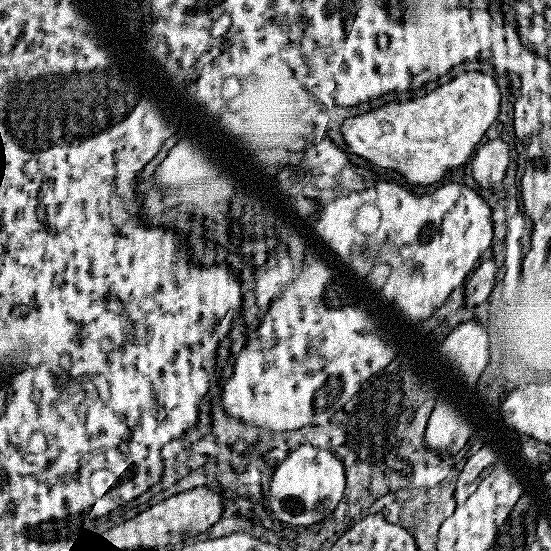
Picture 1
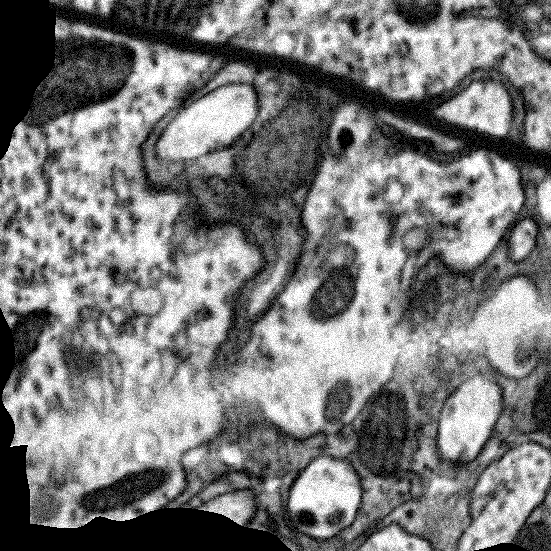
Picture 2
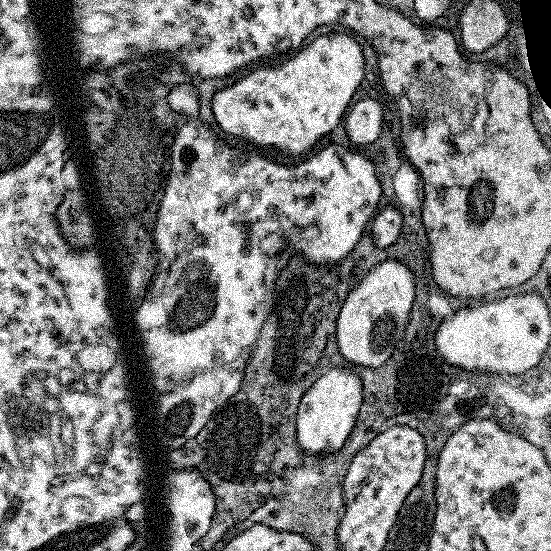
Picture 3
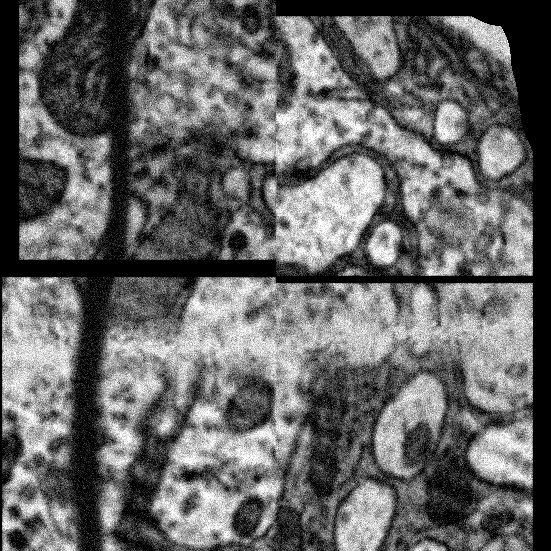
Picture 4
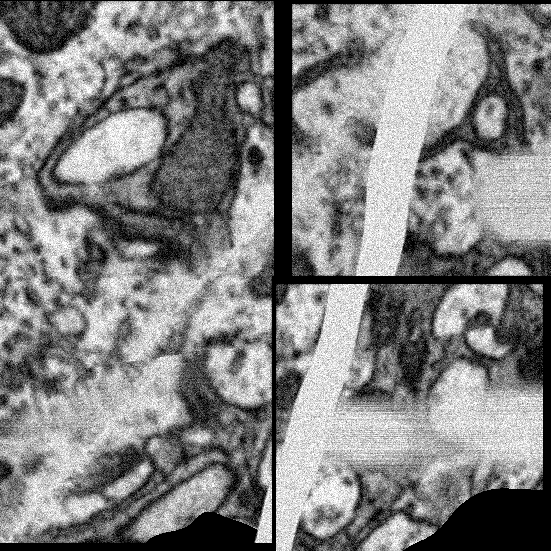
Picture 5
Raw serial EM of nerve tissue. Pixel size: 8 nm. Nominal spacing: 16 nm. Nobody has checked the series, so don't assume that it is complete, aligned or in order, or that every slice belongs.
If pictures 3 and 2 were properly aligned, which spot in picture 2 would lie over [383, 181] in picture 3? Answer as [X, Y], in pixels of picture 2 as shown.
[528, 189]

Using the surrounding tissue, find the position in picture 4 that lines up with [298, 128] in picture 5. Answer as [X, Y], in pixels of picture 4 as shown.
[271, 211]

